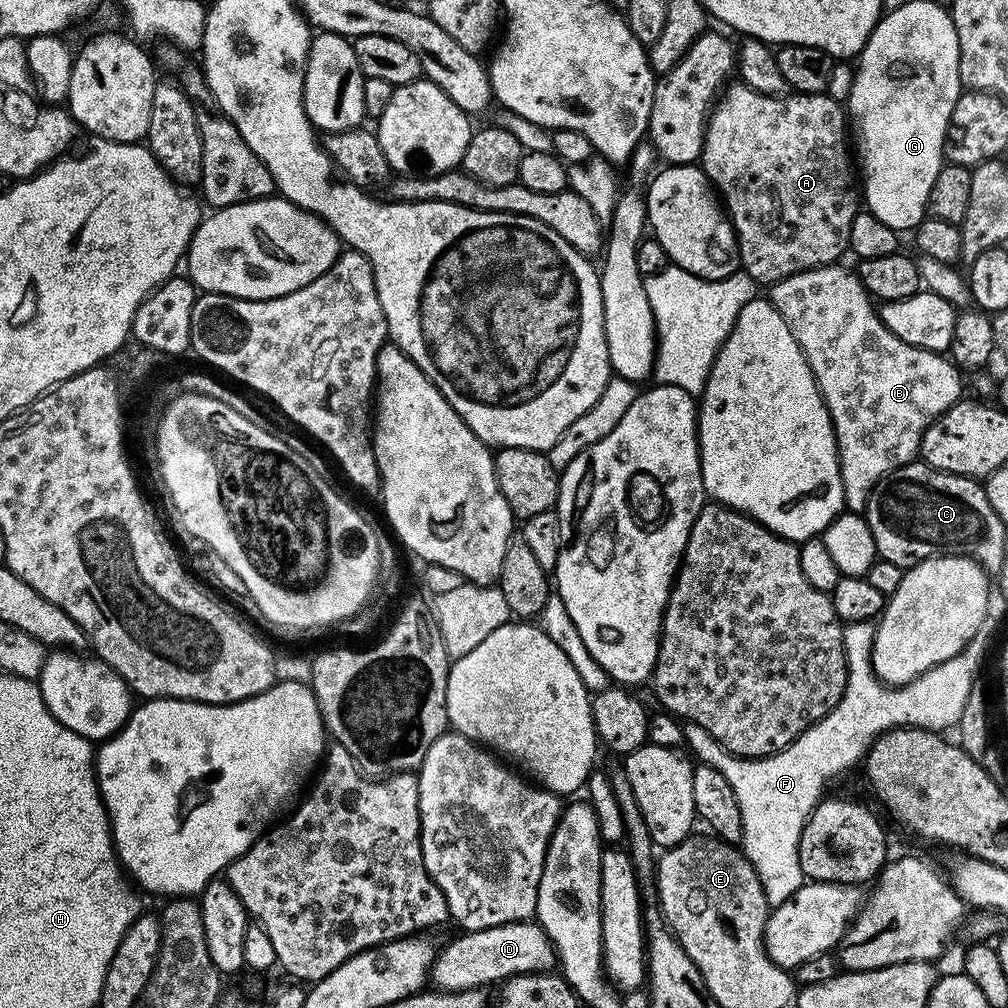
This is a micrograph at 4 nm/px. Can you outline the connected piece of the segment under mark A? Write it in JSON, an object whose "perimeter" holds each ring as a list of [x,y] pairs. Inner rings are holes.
{"perimeter":[[[741,82],[729,83],[719,93],[718,99],[713,103],[704,125],[704,145],[700,150],[699,167],[704,169],[713,189],[718,193],[723,207],[726,209],[726,216],[732,219],[732,228],[736,231],[736,240],[740,243],[740,260],[744,263],[743,271],[749,277],[769,276],[769,281],[775,282],[790,272],[815,268],[839,261],[840,244],[842,248],[842,237],[847,233],[852,219],[855,218],[858,205],[858,184],[854,179],[854,164],[850,159],[850,144],[844,141],[846,136],[846,112],[841,101],[835,100],[823,92],[806,93],[796,92],[785,96],[767,96],[756,89]]]}

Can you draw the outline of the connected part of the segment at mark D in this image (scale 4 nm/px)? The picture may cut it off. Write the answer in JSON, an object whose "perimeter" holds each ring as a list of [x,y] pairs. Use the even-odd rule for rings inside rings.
{"perimeter":[[[532,920],[499,924],[477,932],[465,931],[463,935],[464,937],[449,950],[448,957],[445,960],[443,957],[431,973],[431,983],[437,989],[457,992],[463,988],[489,986],[488,984],[494,983],[495,980],[503,982],[510,976],[548,974],[558,964],[552,939],[545,934],[539,923]]]}

